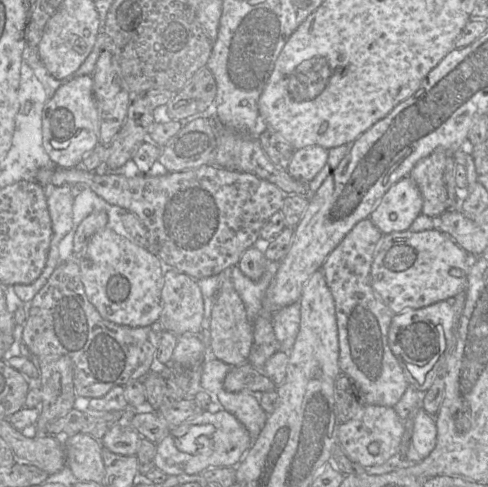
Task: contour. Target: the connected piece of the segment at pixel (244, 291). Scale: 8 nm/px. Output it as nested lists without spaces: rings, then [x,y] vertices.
[[[269,261],[267,268],[260,279],[252,280],[246,276],[238,265],[231,269],[231,278],[236,291],[244,302],[247,317],[253,323],[265,305],[265,295],[275,273],[277,265]]]

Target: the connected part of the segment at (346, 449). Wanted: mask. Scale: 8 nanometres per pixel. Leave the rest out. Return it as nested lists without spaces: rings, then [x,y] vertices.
[[[365,405],[357,417],[339,424],[337,444],[351,461],[363,467],[379,466],[398,454],[404,430],[404,420],[393,407]]]

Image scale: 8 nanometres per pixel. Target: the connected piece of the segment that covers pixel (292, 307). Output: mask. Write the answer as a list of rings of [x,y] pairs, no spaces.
[[[299,301],[278,308],[273,312],[272,319],[280,351],[289,355],[300,329]]]

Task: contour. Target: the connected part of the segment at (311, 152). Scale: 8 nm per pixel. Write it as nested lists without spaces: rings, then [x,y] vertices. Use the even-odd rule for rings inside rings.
[[[318,145],[295,150],[286,169],[295,179],[310,182],[326,164],[328,151]]]

